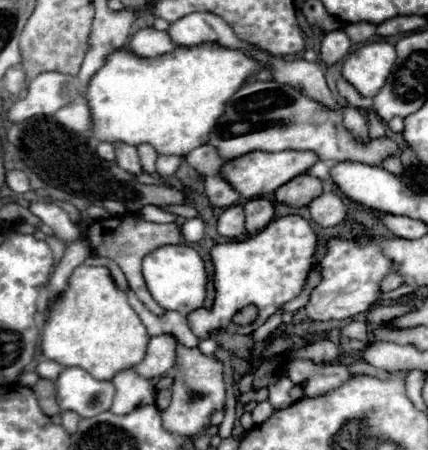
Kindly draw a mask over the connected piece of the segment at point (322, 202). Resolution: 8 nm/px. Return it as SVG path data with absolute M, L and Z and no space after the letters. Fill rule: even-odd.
M334 192L314 198L308 204L308 210L312 214L312 220L320 226L336 226L346 218L346 212L348 212L342 198Z

